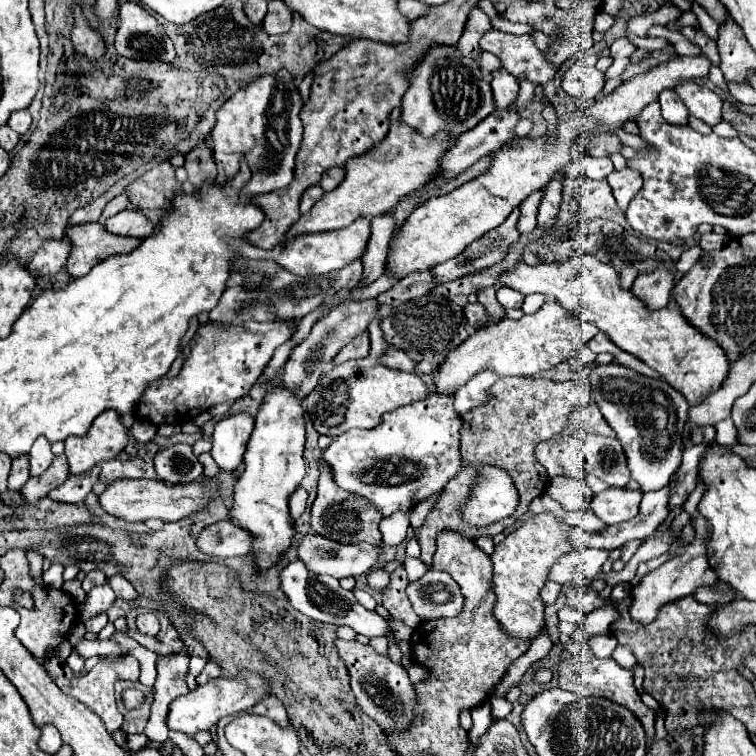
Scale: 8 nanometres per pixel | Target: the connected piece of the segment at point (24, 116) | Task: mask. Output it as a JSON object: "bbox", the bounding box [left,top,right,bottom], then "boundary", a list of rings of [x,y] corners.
{"bbox":[7,109,31,135],"boundary":[[[27,109],[15,111],[15,113],[9,117],[7,125],[9,125],[13,131],[17,131],[17,135],[25,135],[25,133],[29,131],[29,127],[31,127],[31,115],[29,115],[29,111],[27,111]]]}

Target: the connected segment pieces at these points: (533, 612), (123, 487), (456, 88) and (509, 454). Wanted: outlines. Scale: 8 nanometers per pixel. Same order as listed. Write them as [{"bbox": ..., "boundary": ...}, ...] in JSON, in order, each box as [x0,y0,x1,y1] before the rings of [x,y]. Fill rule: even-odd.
[{"bbox":[493,513,573,639],"boundary":[[[539,513],[523,521],[521,527],[517,527],[513,533],[507,535],[505,541],[501,541],[493,551],[493,583],[495,583],[495,617],[499,619],[501,627],[513,635],[523,639],[533,639],[543,627],[543,601],[539,597],[541,587],[547,581],[549,567],[557,563],[563,555],[573,551],[573,543],[569,543],[569,531],[573,527],[565,521],[557,519],[551,513]]]},{"bbox":[99,477,221,523],"boundary":[[[201,477],[199,481],[183,485],[171,485],[159,479],[121,479],[109,483],[109,487],[101,493],[99,501],[107,513],[121,517],[125,521],[161,519],[163,523],[169,523],[185,519],[197,511],[203,511],[219,495],[221,495],[221,481],[217,477]]]},{"bbox":[401,47,495,141],"boundary":[[[433,47],[429,49],[425,63],[417,65],[411,75],[411,87],[401,102],[401,123],[413,127],[425,139],[435,139],[437,133],[447,133],[449,139],[455,141],[493,111],[495,99],[491,85],[483,77],[477,61],[461,57],[455,47]]]},{"bbox":[419,377,591,565],"boundary":[[[505,377],[505,379],[499,379],[491,391],[495,393],[495,399],[485,405],[485,407],[479,407],[467,415],[463,415],[463,429],[461,429],[461,461],[463,461],[463,471],[461,475],[457,475],[457,479],[451,479],[447,485],[445,485],[445,493],[443,493],[443,499],[439,499],[439,503],[435,505],[435,509],[427,515],[425,519],[425,525],[423,529],[419,531],[419,543],[421,543],[421,559],[431,565],[431,559],[435,555],[435,539],[437,539],[437,533],[441,529],[459,529],[459,531],[465,531],[467,537],[471,539],[477,539],[481,535],[497,535],[501,533],[505,527],[513,525],[523,513],[527,513],[527,507],[529,507],[529,501],[537,495],[541,495],[545,491],[545,483],[547,483],[547,471],[545,467],[535,459],[533,451],[535,447],[545,441],[545,439],[551,439],[555,433],[561,433],[567,423],[569,423],[569,413],[573,413],[579,405],[587,405],[589,403],[589,397],[591,397],[591,389],[589,389],[589,381],[549,381],[549,379],[527,379],[527,377]],[[481,465],[492,465],[493,467],[501,467],[503,471],[509,473],[509,477],[513,479],[513,485],[517,487],[517,493],[519,493],[519,505],[517,505],[517,511],[509,517],[509,519],[503,519],[501,523],[493,523],[491,527],[463,527],[465,523],[461,518],[461,505],[466,501],[471,491],[471,484],[478,477],[477,467]]]}]

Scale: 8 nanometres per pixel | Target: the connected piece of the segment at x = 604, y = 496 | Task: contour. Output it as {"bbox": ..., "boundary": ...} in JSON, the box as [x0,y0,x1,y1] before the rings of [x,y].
{"bbox":[591,489,643,525],"boundary":[[[607,489],[597,493],[591,501],[593,513],[607,525],[615,525],[621,521],[629,521],[637,517],[639,503],[643,499],[641,491],[629,489]]]}

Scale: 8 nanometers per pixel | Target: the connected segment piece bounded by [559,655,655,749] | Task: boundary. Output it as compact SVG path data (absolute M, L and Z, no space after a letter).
M575 655L575 657L567 659L567 661L561 661L561 665L559 665L559 687L565 689L565 691L571 691L571 693L585 691L587 695L593 695L593 691L601 691L597 695L601 695L605 699L611 699L611 701L627 707L629 711L633 711L633 715L637 715L637 719L645 727L647 749L649 749L649 743L653 743L653 739L655 739L655 711L649 709L647 705L643 705L641 697L635 691L633 675L629 671L621 669L615 663L615 659L597 659L597 657L581 657L581 655Z

